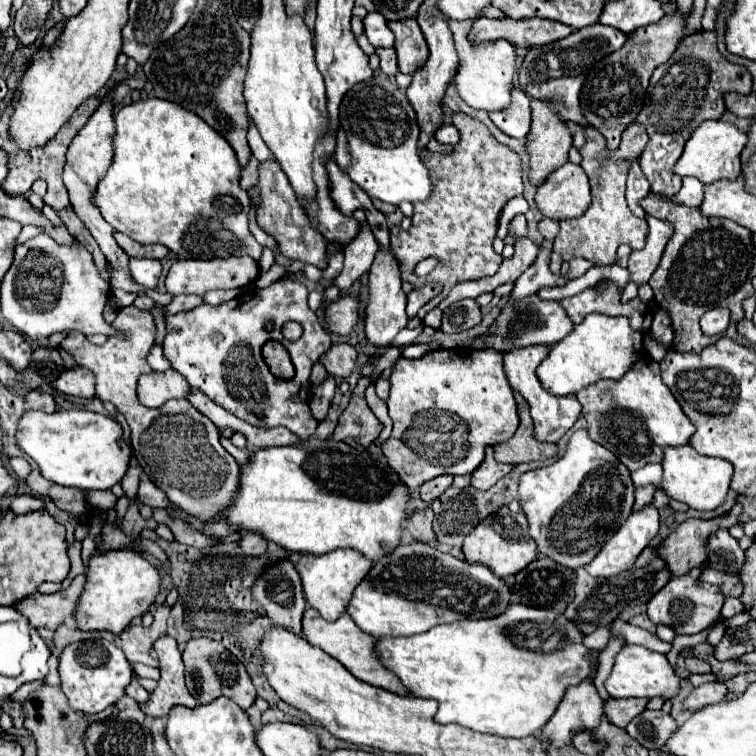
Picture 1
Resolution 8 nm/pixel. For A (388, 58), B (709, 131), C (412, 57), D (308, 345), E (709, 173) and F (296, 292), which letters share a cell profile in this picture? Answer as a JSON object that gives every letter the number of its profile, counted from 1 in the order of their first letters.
{"A":1,"B":2,"C":3,"D":4,"E":2,"F":4}

